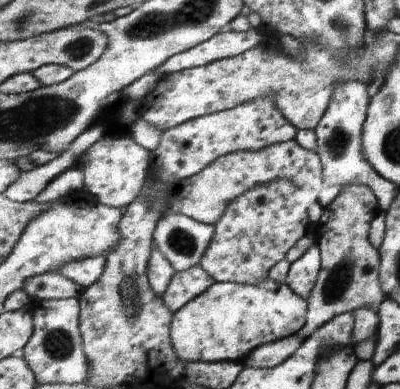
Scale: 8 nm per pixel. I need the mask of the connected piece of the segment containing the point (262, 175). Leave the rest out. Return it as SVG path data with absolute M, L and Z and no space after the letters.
M293 139L260 151L239 151L220 156L193 178L169 186L165 196L165 210L167 213L182 214L200 223L214 225L225 214L227 205L233 203L239 195L253 187L287 179L293 181L298 186L299 194L307 198L307 208L311 208L311 223L317 226L322 215L322 206L317 204L317 191L321 188L324 175L321 157L317 152L301 148Z

